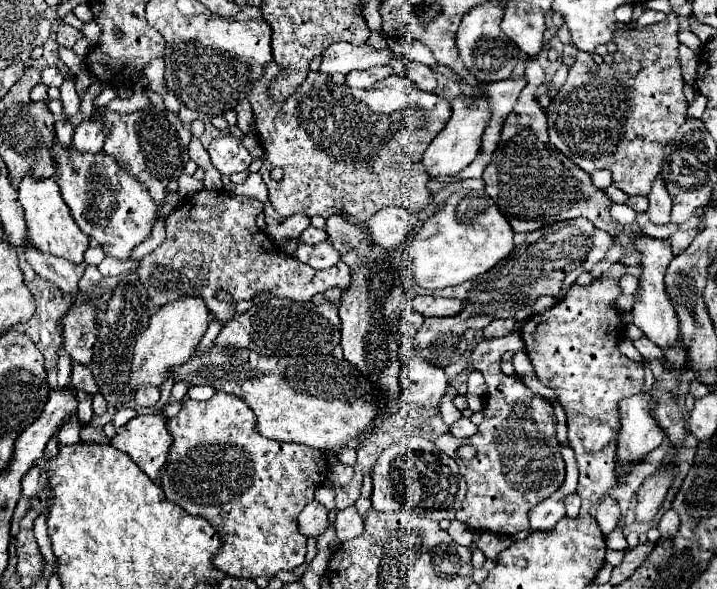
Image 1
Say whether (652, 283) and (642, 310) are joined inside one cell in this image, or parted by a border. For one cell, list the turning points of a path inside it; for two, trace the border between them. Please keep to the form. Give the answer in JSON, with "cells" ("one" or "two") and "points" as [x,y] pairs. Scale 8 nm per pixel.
{"cells":"one","points":[[653,297]]}

